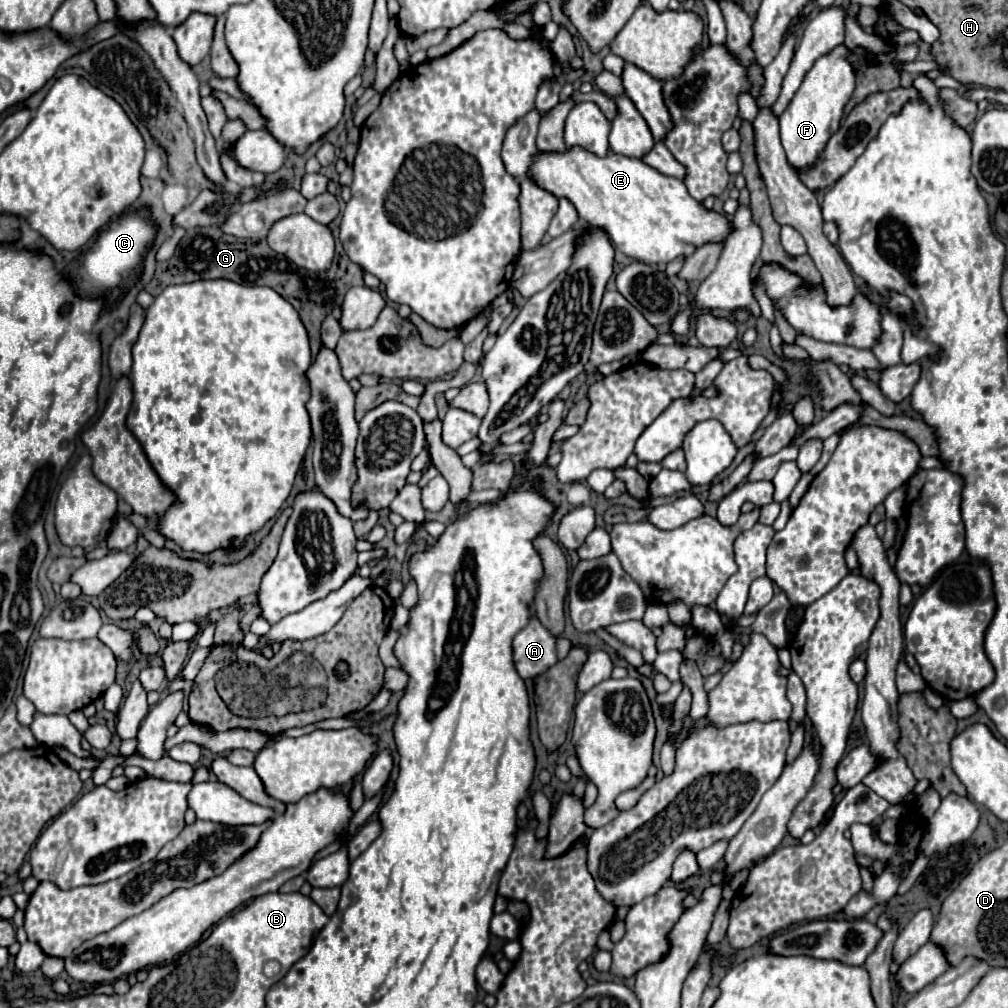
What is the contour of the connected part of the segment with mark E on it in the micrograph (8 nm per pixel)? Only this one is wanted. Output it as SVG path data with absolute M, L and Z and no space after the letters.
M572 147L560 155L538 153L532 163L530 175L536 179L540 187L554 193L556 197L570 199L580 219L588 221L594 227L604 229L610 235L610 241L616 249L620 249L624 255L646 265L670 263L676 257L690 257L704 243L724 243L732 231L732 223L726 219L726 215L714 209L706 209L702 203L690 197L682 179L660 175L654 167L646 165L640 159L628 159L612 151L606 157L596 157L584 151L582 147Z

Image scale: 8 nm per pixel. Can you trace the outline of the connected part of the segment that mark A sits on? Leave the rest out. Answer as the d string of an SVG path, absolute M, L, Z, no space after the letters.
M532 613L528 627L514 637L516 671L522 679L534 679L546 673L556 661L556 641Z

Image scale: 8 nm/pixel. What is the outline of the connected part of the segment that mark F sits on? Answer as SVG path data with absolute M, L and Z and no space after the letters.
M842 43L842 45L834 47L830 53L816 59L812 69L804 75L802 85L790 99L788 107L780 115L782 147L786 151L790 165L796 169L812 167L812 163L818 159L820 151L824 149L824 143L828 143L828 139L840 125L844 107L850 101L854 87L856 87L854 67L848 61L848 57L850 57L850 51Z

